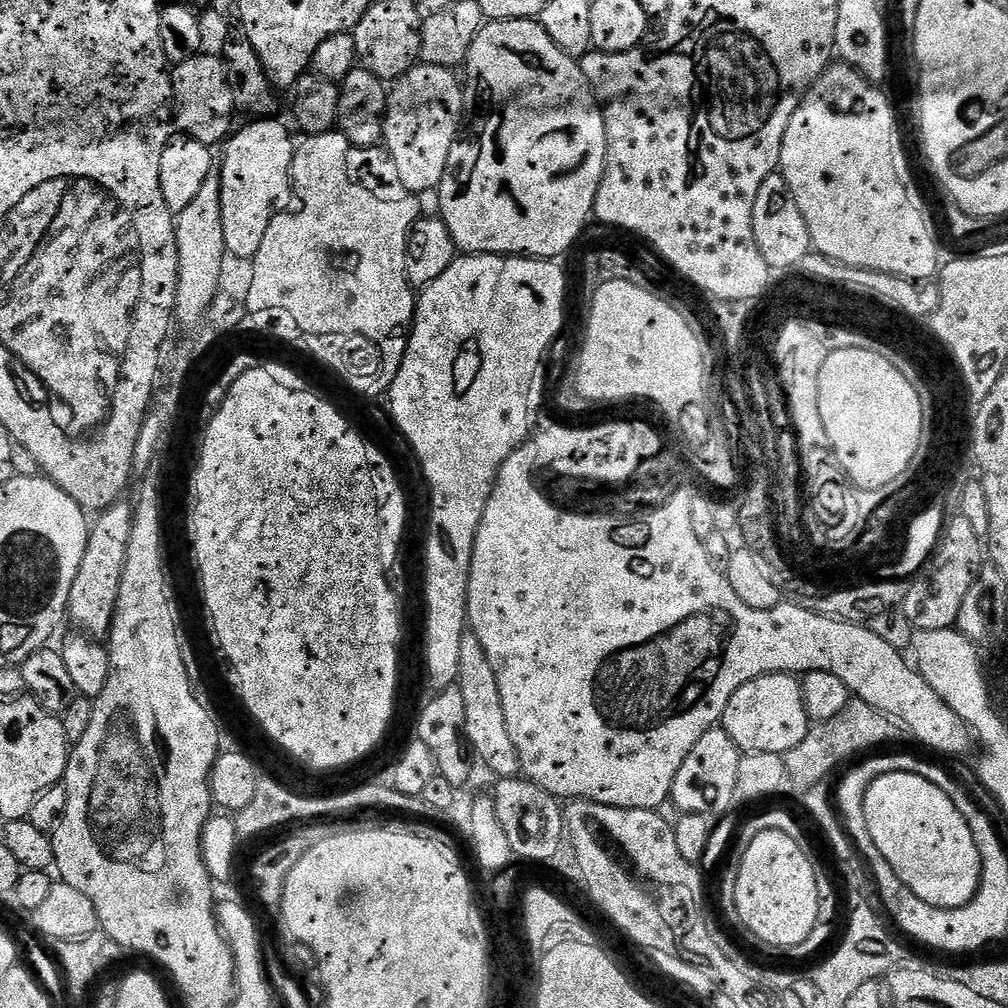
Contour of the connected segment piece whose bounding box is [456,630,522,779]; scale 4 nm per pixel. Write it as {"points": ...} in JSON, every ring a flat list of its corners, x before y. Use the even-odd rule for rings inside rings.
{"points":[[466,630,461,643,461,656,458,658,458,680,456,687,462,690,466,709,466,734,473,753,491,766,501,778,517,777,522,770,520,755,510,739,506,727,506,716,502,709,502,698,498,693,497,678,490,666,482,644,471,630]]}

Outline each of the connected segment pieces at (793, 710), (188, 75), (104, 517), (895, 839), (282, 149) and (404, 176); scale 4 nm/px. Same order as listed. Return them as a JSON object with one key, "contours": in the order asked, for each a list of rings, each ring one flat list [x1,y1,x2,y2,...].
{"contours":[[[775,672,746,682,746,686,739,688,730,698,724,711,722,727,726,734,730,734,730,738,734,738,741,753,789,752,798,746,798,742,802,742,802,738,806,738,810,727,801,681,787,672]],[[219,55,192,56,188,61,175,65,170,75,175,127,183,135,209,146,216,146,216,143,219,145,227,141,234,128,232,125,234,105,232,88,228,85,228,72,224,68,223,59]],[[117,502,111,508,95,517,88,533,86,554,82,566,78,566,78,578,70,586,67,619,72,620,73,629,89,638,104,638,112,630,112,619,116,613,118,590,122,580,122,570,126,562,126,550,132,533,133,505]],[[909,772,882,774,865,794,866,830,894,874,924,904,965,906,980,886,982,862,974,834,958,806,926,778]],[[256,118,244,129,233,131,230,139,223,145,224,161,219,161,218,171,222,182,222,238,224,239,224,251,233,261,251,261,258,254,262,246,262,237,270,222,278,214,289,211,294,200,292,191,292,153,294,140,288,133,286,125,280,118]],[[420,62,391,85,382,144,394,158,398,178,409,194,439,189,450,150,462,132,463,115,464,89,451,68]]]}

